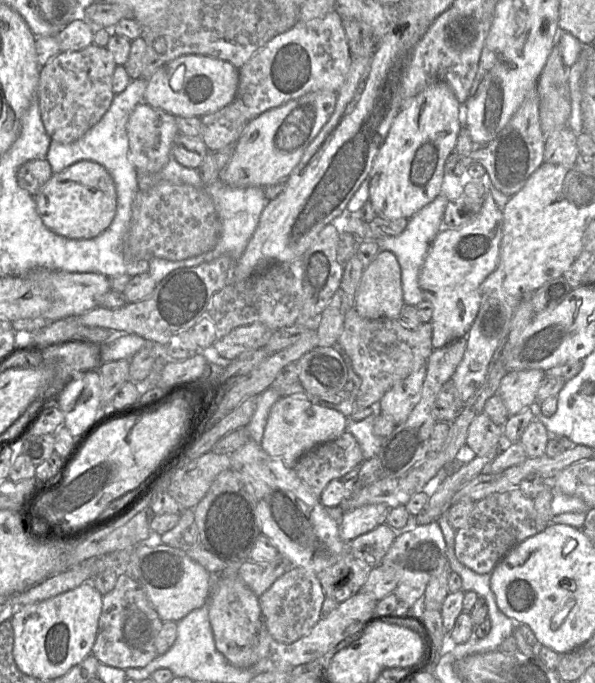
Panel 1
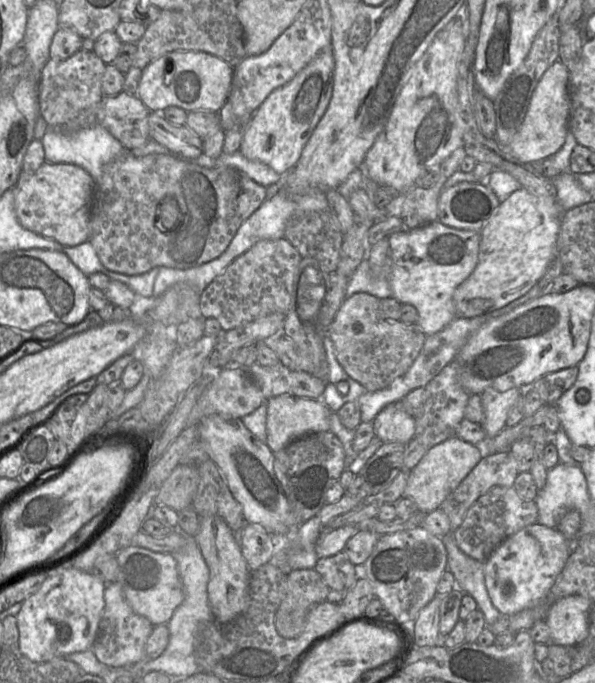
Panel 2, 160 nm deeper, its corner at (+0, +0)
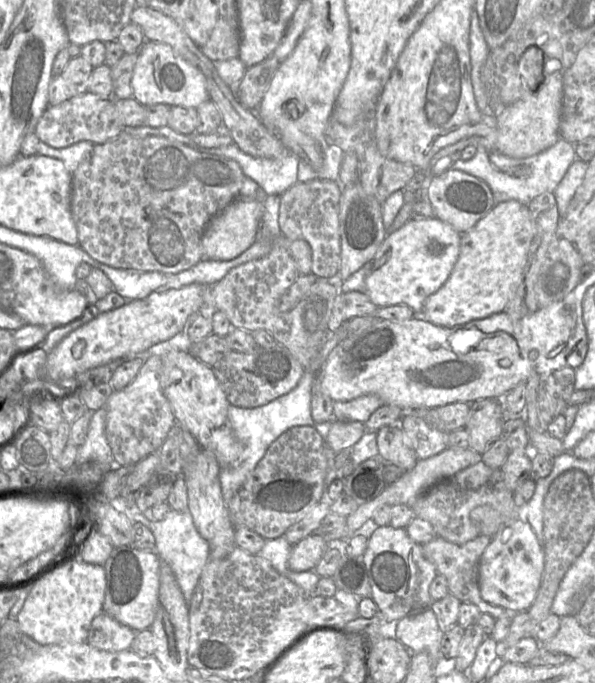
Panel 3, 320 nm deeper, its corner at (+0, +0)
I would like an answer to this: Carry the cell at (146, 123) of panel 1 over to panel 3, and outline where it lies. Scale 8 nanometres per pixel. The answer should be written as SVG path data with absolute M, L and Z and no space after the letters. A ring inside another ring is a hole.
M86 92L58 105L48 105L38 120L35 133L40 141L53 148L65 148L80 141L101 144L115 138L124 130L113 97L100 97Z

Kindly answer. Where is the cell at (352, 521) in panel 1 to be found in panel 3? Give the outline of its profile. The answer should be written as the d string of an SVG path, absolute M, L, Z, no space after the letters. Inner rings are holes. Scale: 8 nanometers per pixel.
M311 534L293 545L288 564L293 571L315 569L329 543L319 534Z

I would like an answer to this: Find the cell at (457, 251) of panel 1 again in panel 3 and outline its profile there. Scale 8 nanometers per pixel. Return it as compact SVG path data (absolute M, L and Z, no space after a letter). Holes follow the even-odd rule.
M433 216L410 218L401 228L385 234L385 238L370 261L365 291L378 307L407 305L421 315L425 300L448 279L459 255L461 233Z

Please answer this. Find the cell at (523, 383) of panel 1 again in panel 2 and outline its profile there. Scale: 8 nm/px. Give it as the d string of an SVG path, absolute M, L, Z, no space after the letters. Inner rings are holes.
M517 387L506 391L487 388L480 394L485 413L482 426L487 437L496 436L506 427L509 411L521 394L522 389Z

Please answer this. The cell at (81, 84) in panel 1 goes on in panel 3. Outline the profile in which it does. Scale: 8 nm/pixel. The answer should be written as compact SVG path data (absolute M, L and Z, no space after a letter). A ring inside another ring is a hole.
M83 57L71 58L65 70L54 76L48 87L48 105L58 105L88 91L94 67Z

